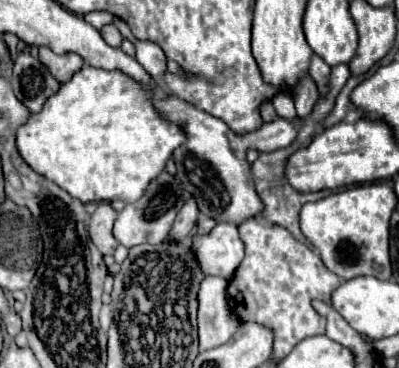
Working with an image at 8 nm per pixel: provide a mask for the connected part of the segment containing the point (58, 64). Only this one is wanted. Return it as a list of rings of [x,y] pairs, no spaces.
[[[40,47],[40,53],[38,53],[38,59],[50,69],[50,73],[60,81],[60,83],[66,83],[72,79],[72,75],[76,71],[82,69],[84,65],[84,59],[76,53],[66,53],[66,55],[56,55],[54,51],[50,51],[48,47]]]

